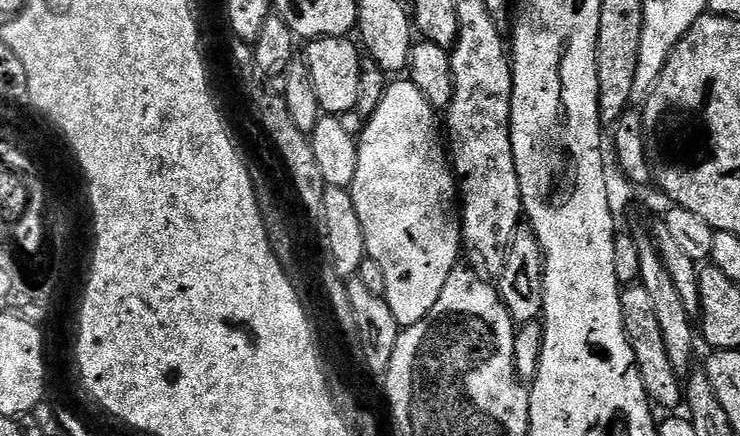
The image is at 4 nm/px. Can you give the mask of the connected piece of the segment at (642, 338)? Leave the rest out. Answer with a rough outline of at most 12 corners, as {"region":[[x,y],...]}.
{"region":[[639,282],[621,291],[624,333],[657,409],[679,409],[686,388]]}

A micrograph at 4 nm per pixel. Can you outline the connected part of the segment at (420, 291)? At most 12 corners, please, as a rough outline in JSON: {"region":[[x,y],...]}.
{"region":[[411,79],[385,87],[350,191],[401,329],[458,267],[456,177]]}

